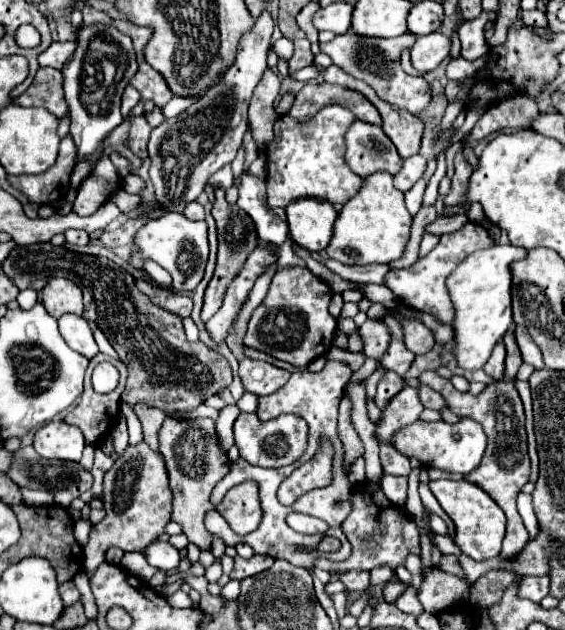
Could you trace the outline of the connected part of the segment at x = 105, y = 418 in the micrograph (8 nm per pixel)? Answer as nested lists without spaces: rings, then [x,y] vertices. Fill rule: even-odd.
[[[98,353],[96,357],[90,359],[90,365],[86,369],[82,399],[64,419],[66,423],[80,427],[80,431],[86,435],[86,443],[100,441],[102,435],[106,435],[112,429],[112,425],[118,421],[118,417],[120,417],[120,395],[124,391],[126,377],[128,377],[128,369],[126,369],[126,365],[122,365],[122,361],[112,359],[104,353]],[[100,361],[110,361],[120,373],[120,381],[118,381],[116,389],[112,393],[104,393],[104,395],[96,393],[94,387],[90,387],[92,369]]]

